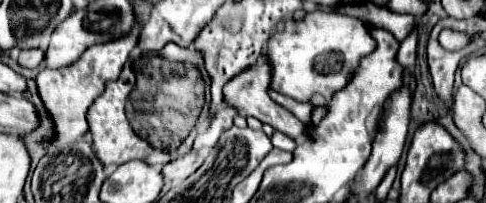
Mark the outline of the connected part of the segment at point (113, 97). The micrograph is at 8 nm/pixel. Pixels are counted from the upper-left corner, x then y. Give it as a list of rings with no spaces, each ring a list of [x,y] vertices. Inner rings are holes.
[[[125,64],[121,76],[113,82],[107,82],[105,92],[93,102],[93,106],[89,108],[89,114],[87,114],[89,130],[93,134],[93,148],[97,152],[97,158],[103,162],[107,174],[111,174],[117,166],[121,166],[129,160],[135,160],[135,158],[149,160],[149,156],[155,150],[147,140],[137,136],[133,132],[131,124],[127,124],[127,120],[125,120],[125,100],[133,88],[133,82],[135,82],[135,76],[133,76],[133,72],[129,72],[129,66]]]

